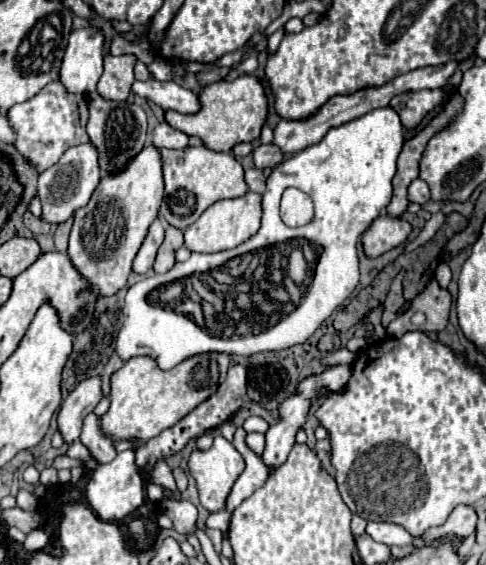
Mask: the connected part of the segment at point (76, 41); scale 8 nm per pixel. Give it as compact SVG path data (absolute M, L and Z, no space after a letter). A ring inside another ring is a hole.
M98 26L72 30L60 68L60 82L68 92L90 94L96 90L102 76L104 42L106 36Z

